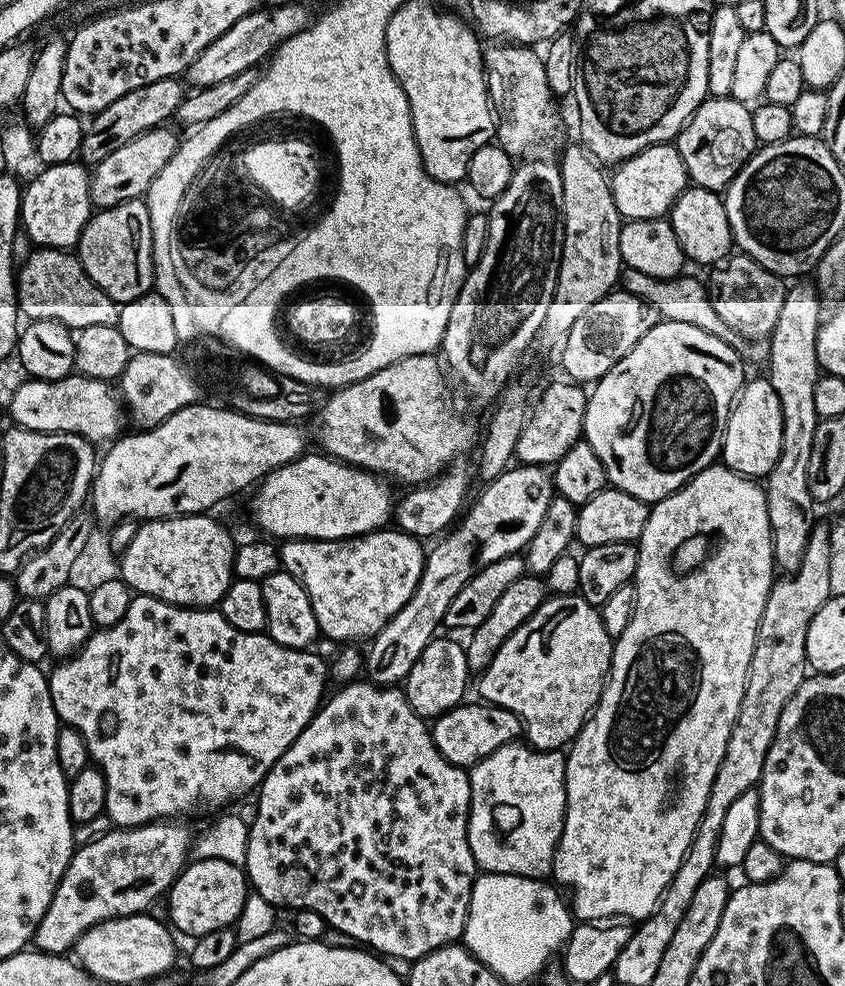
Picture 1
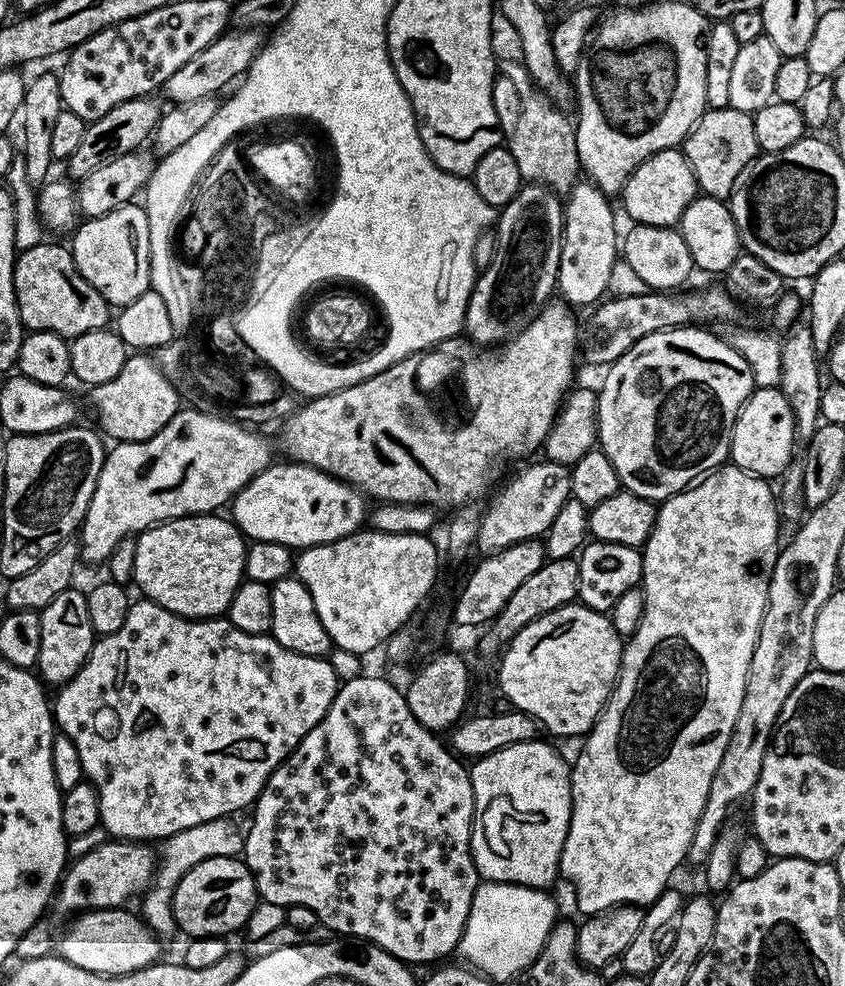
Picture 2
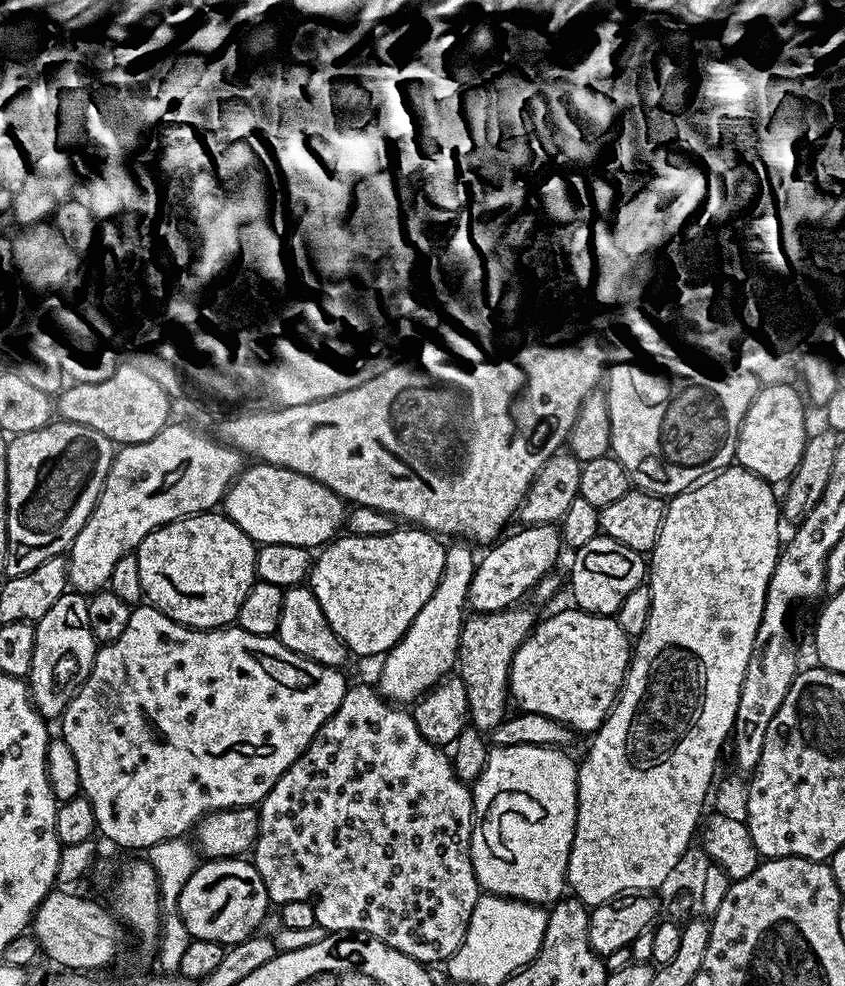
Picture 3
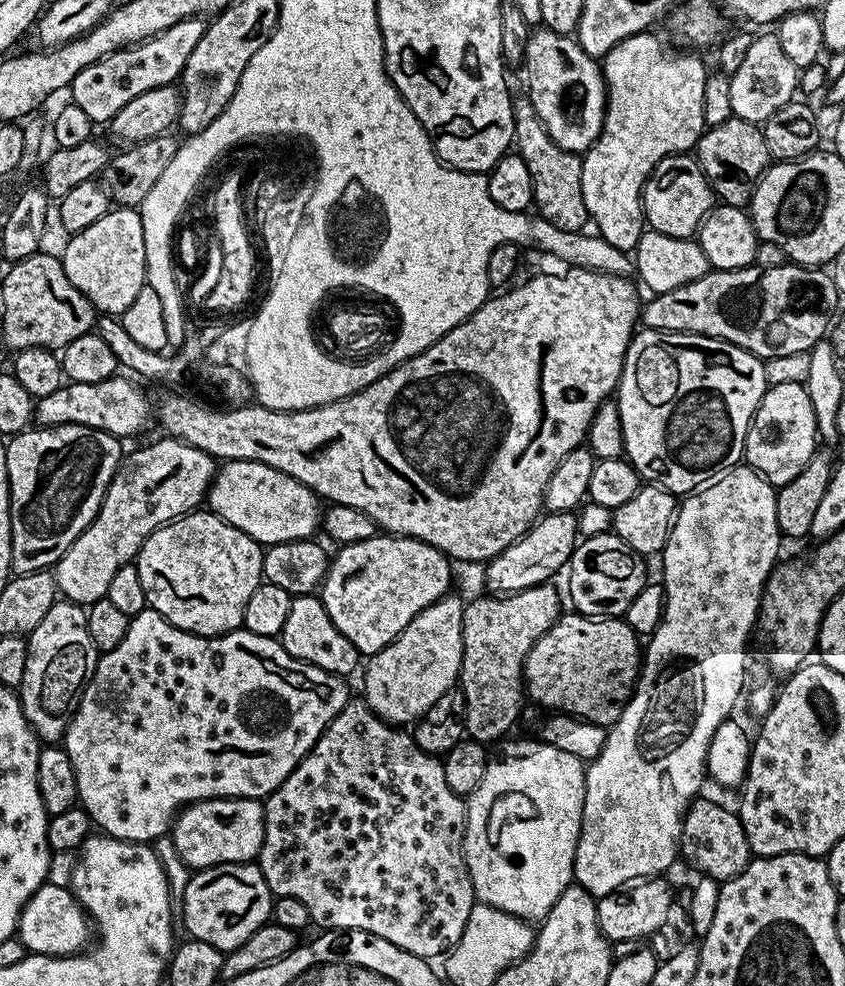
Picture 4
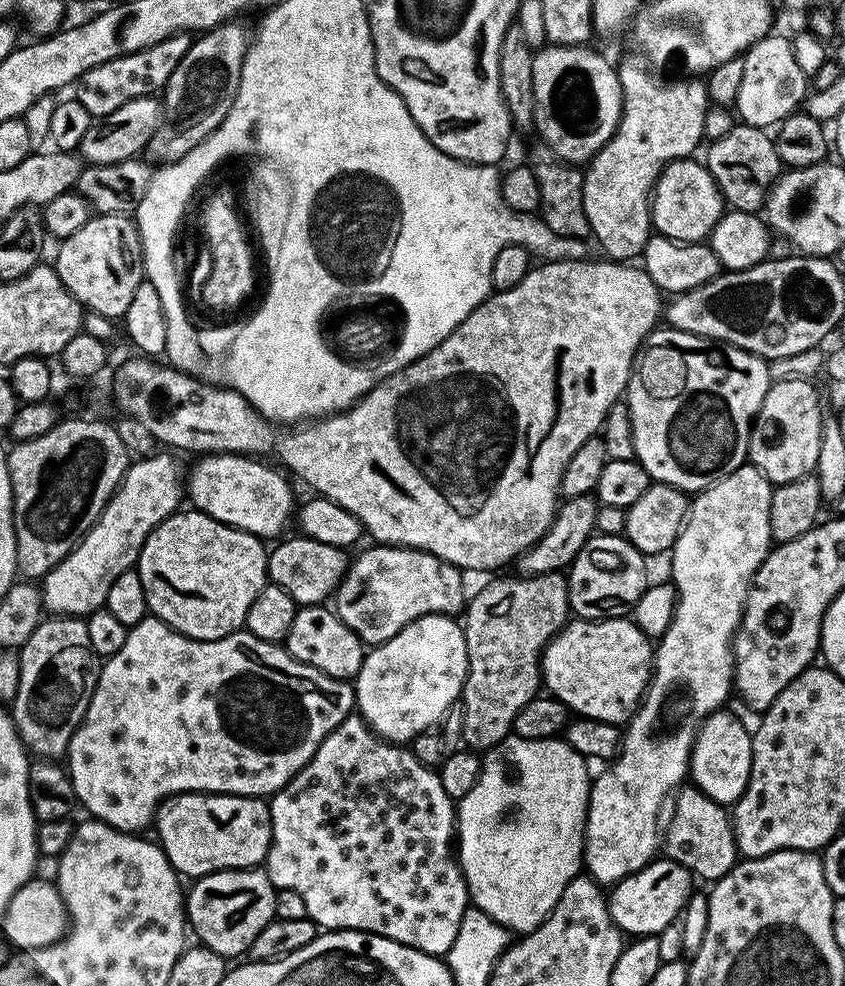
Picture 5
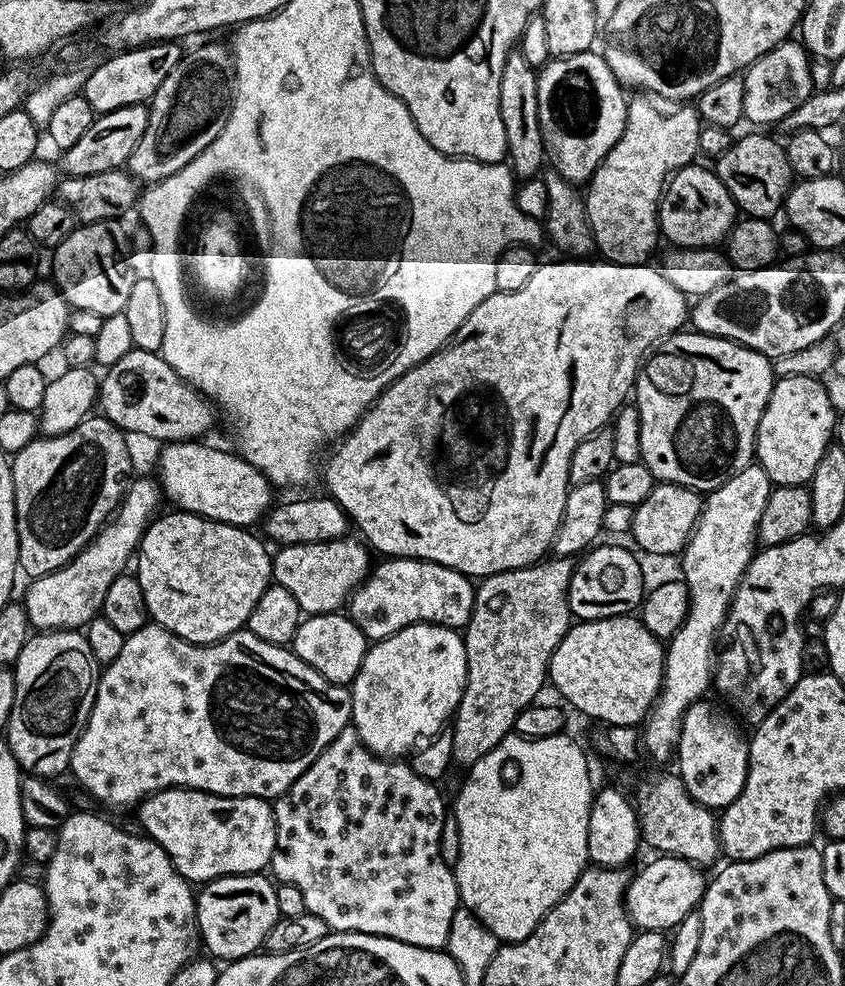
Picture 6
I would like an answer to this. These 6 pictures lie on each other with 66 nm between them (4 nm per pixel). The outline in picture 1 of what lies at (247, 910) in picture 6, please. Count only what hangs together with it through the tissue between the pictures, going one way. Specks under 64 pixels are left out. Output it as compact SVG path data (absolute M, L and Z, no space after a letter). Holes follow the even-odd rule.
M193 859L176 877L166 893L169 916L167 919L177 933L185 932L189 938L205 936L214 930L232 928L242 914L249 893L250 885L241 865L228 861Z

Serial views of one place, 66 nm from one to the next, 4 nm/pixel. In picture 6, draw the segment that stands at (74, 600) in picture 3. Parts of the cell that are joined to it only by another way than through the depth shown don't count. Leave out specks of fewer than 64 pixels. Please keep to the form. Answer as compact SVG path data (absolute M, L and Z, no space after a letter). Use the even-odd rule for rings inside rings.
M40 630L29 635L26 646L22 646L22 654L18 654L14 671L14 710L10 710L10 718L6 725L6 739L10 750L25 773L57 778L56 776L69 771L74 746L84 733L84 727L87 726L92 713L96 686L101 674L94 658L94 650L90 650L90 642L83 631Z

